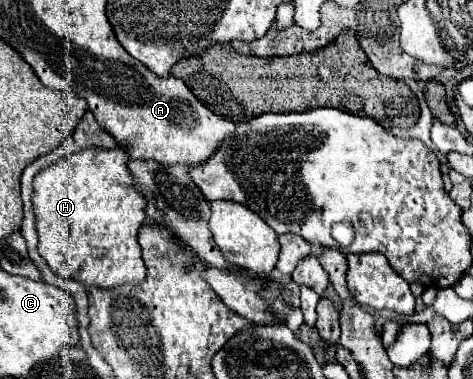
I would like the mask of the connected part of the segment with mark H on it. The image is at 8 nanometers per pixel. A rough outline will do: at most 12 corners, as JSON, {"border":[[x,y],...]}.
{"border":[[128,154],[34,178],[38,254],[60,278],[140,284],[146,198]]}

